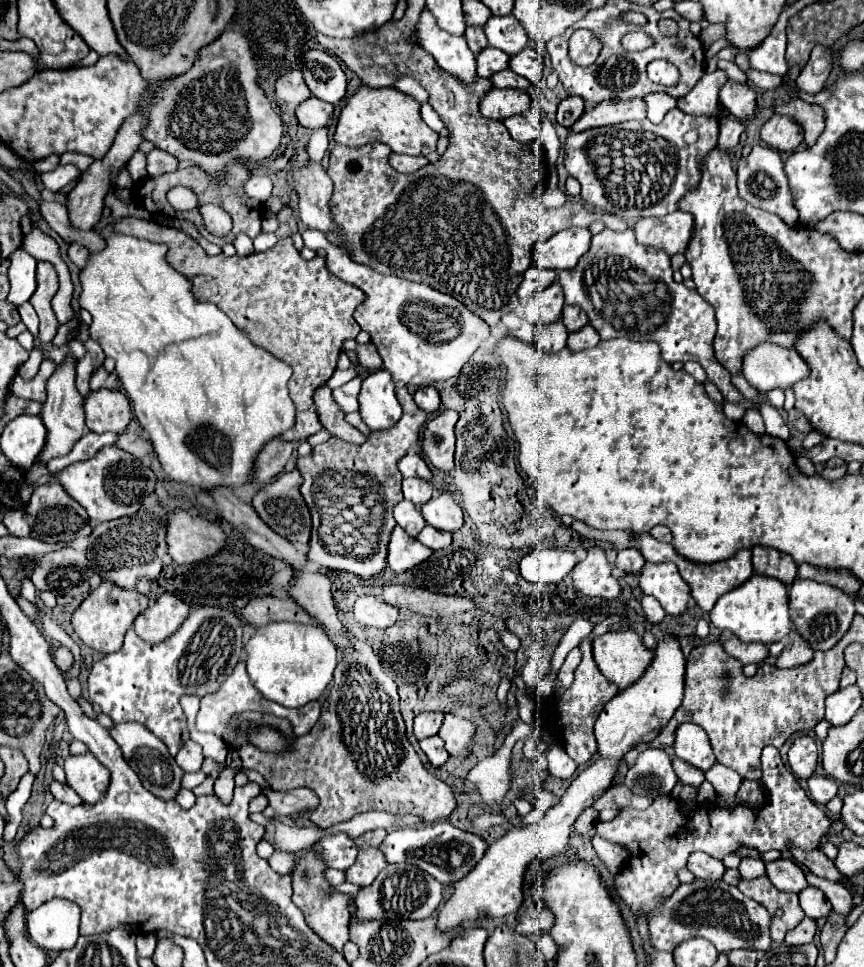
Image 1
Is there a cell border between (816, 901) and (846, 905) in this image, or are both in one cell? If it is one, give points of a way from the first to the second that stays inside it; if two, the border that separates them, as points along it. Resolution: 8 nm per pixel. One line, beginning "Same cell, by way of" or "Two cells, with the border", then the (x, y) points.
Two cells, with the border (809, 885), (819, 888), (826, 895), (826, 898), (832, 905), (833, 911)

